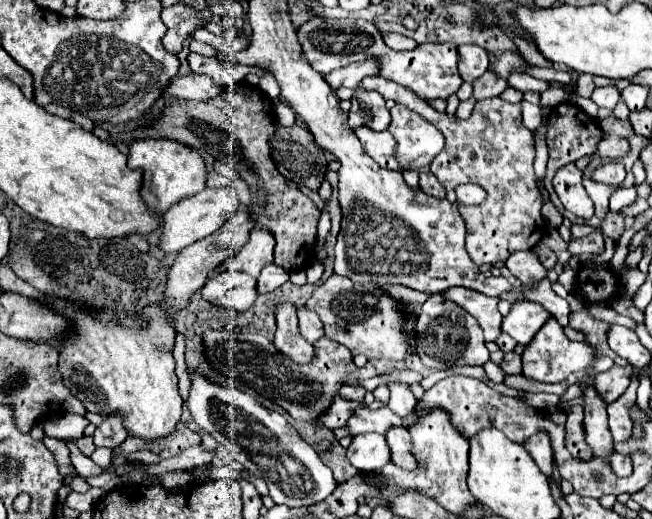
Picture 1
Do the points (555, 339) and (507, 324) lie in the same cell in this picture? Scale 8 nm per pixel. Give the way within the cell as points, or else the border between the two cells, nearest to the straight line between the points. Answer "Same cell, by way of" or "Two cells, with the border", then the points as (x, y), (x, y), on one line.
Two cells, with the border (526, 346), (532, 342), (532, 339), (535, 339), (536, 333), (552, 318)

